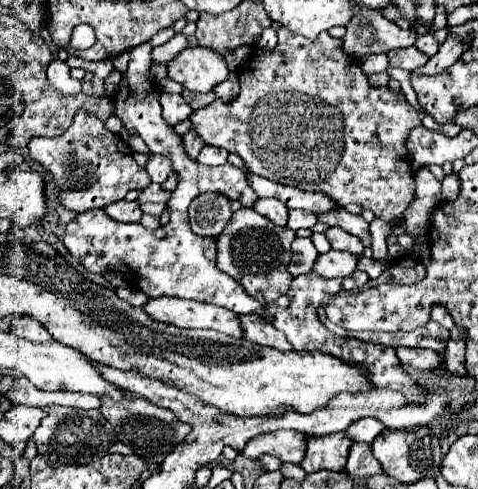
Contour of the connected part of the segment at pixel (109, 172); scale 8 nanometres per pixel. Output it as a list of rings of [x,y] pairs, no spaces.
[[[82,110],[74,114],[74,122],[64,136],[30,140],[28,156],[50,172],[58,186],[60,206],[76,214],[124,200],[130,190],[146,188],[150,184],[146,168],[140,168],[134,162],[130,146],[118,134],[106,130],[102,120]]]

